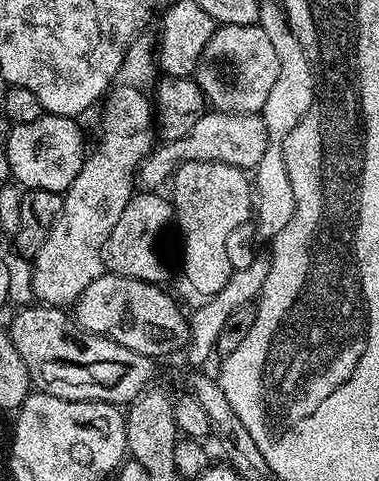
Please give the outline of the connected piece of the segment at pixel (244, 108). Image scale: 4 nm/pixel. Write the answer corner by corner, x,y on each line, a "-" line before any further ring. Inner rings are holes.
222,25
211,35
207,47
203,47
203,55
197,64
195,80
197,86
205,93
205,100
214,110
222,113
255,113
260,114
261,108
267,103
267,94
275,87
275,79
279,79
279,54
263,31
261,25
235,27

